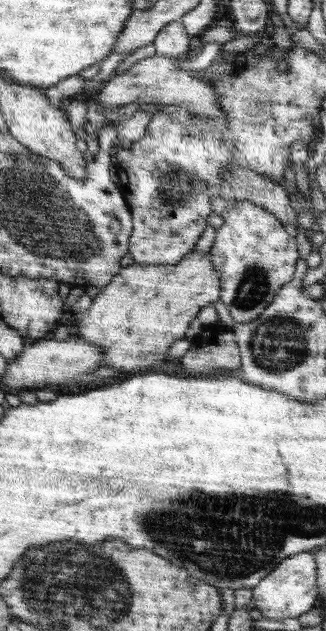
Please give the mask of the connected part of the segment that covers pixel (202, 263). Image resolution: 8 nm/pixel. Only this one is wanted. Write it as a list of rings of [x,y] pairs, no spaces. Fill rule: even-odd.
[[[192,251],[177,264],[127,266],[108,286],[100,289],[86,313],[75,308],[81,316],[77,335],[101,344],[105,348],[102,366],[114,368],[116,372],[149,368],[161,362],[165,350],[185,336],[197,312],[219,300],[222,280],[209,255],[210,252]]]

